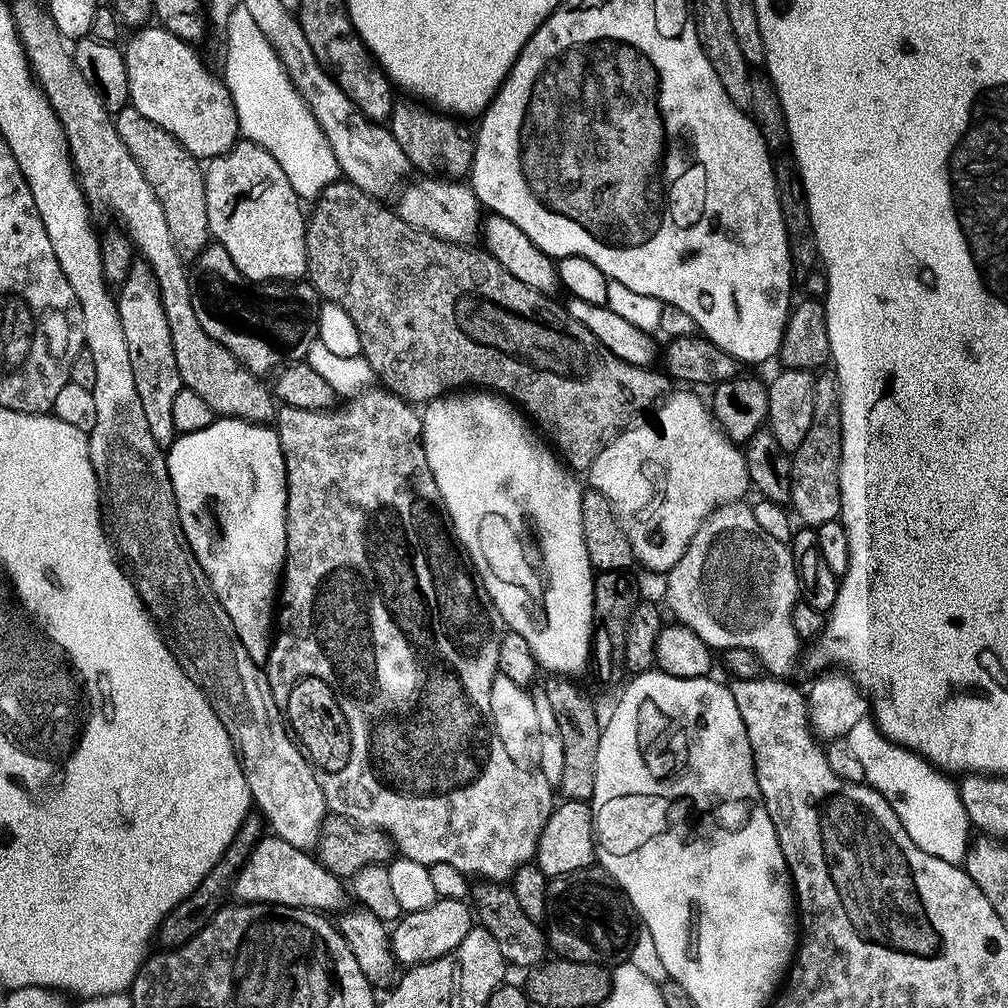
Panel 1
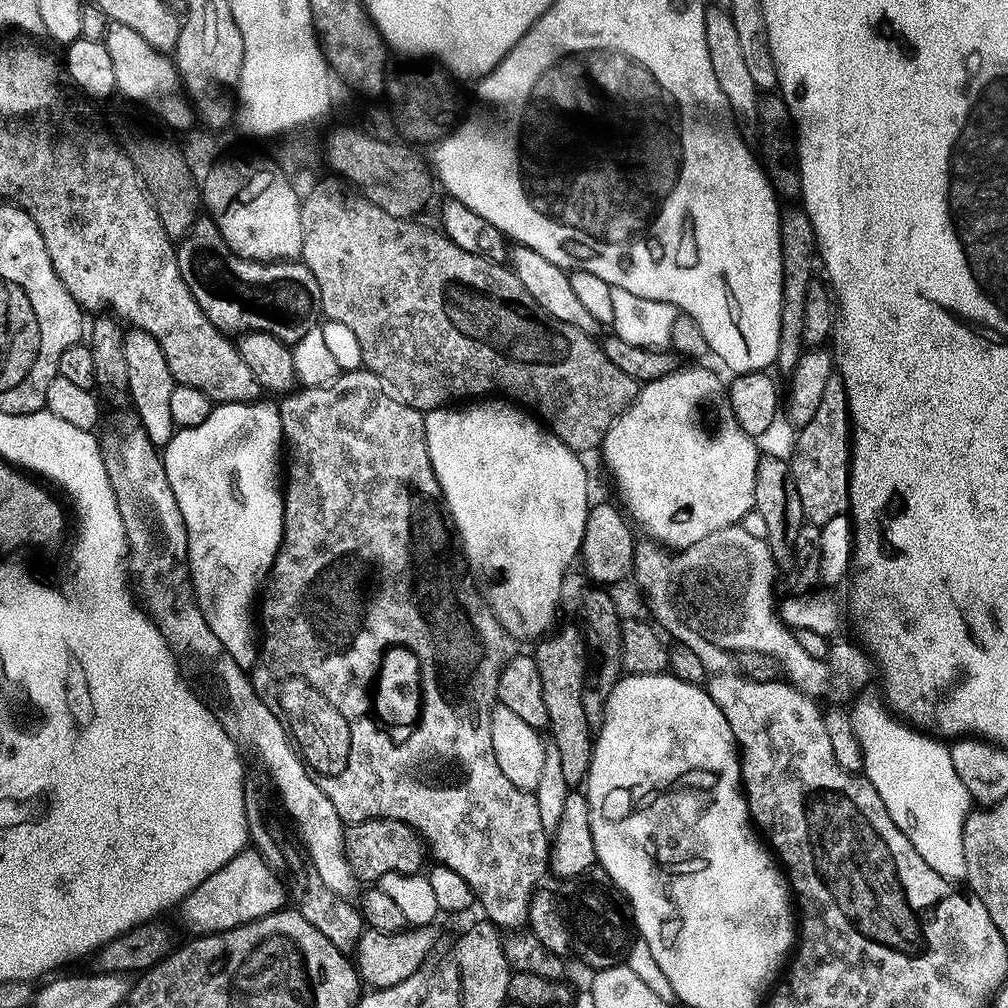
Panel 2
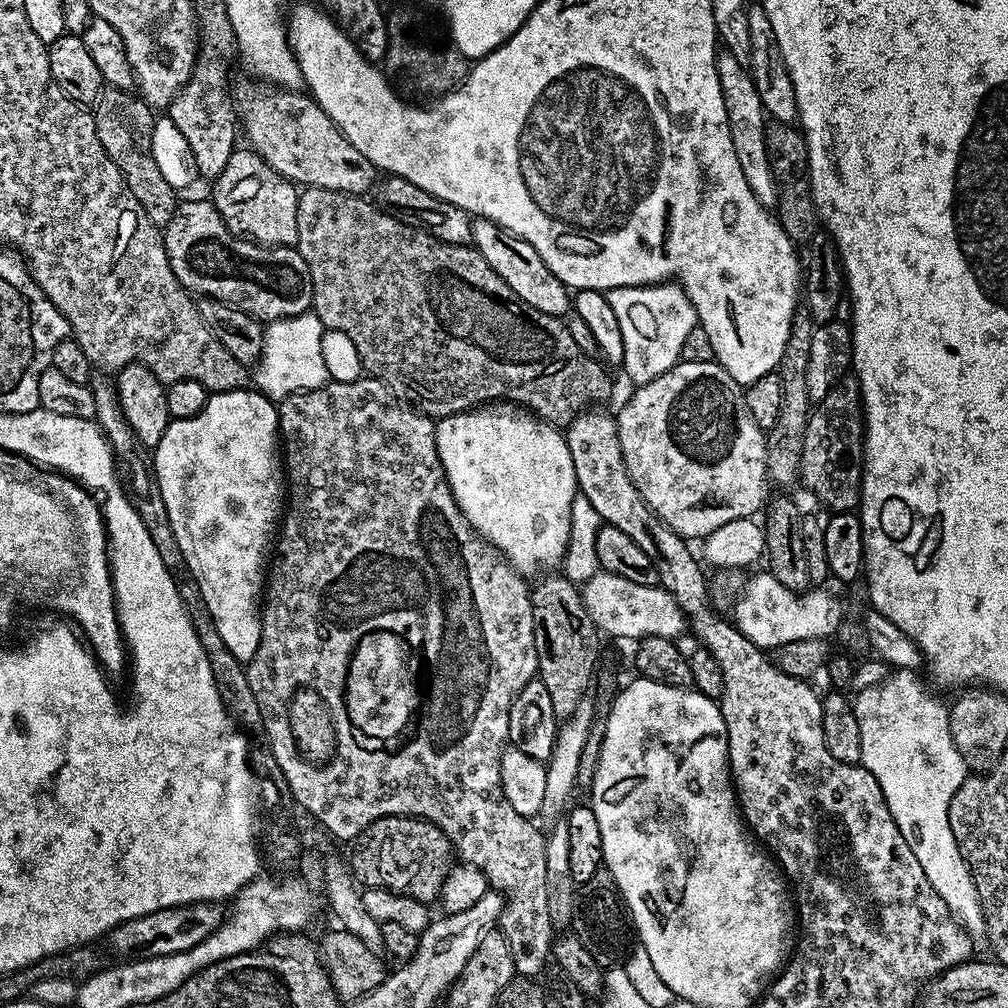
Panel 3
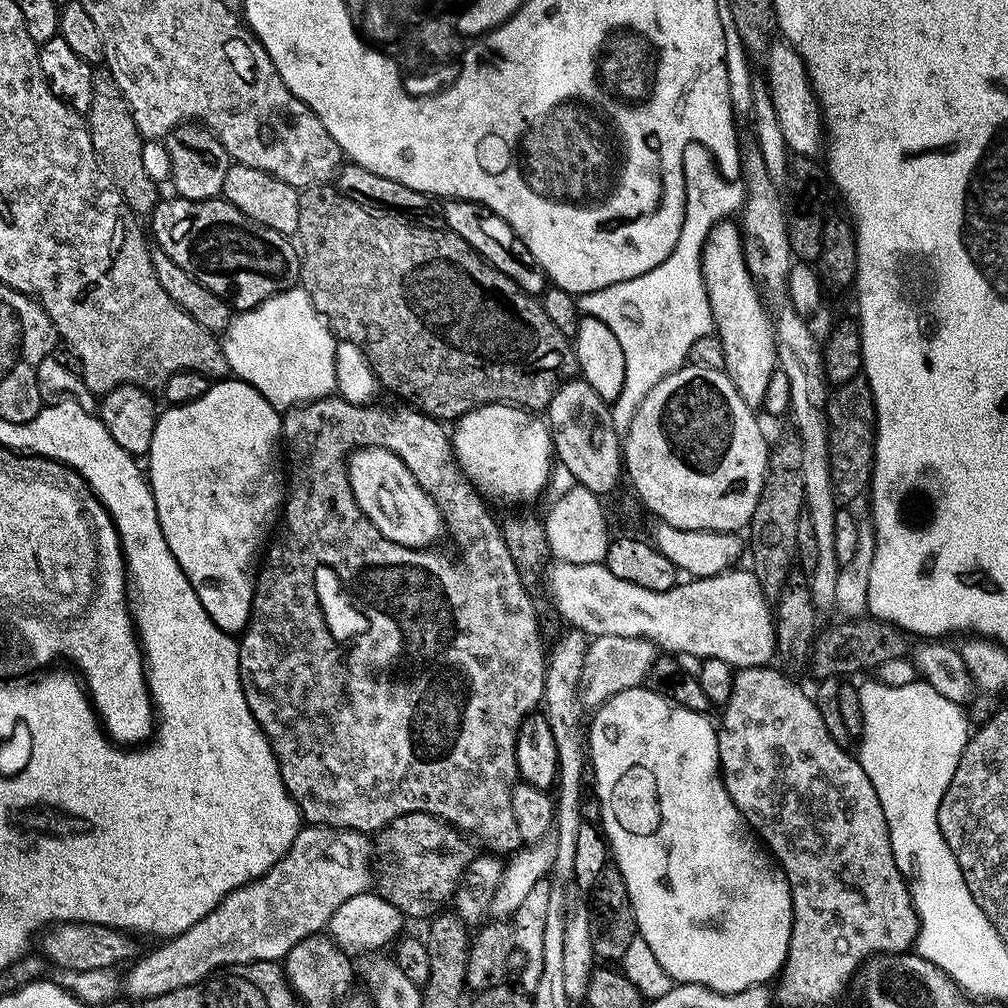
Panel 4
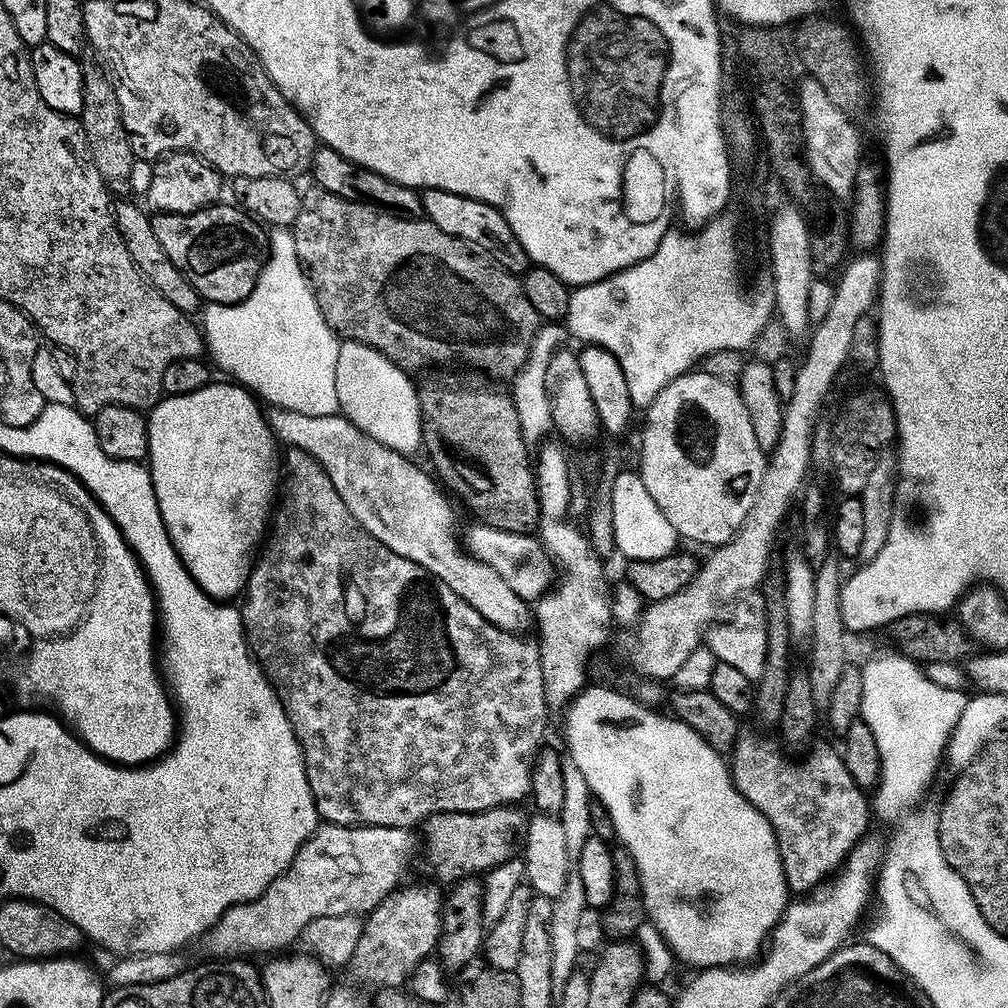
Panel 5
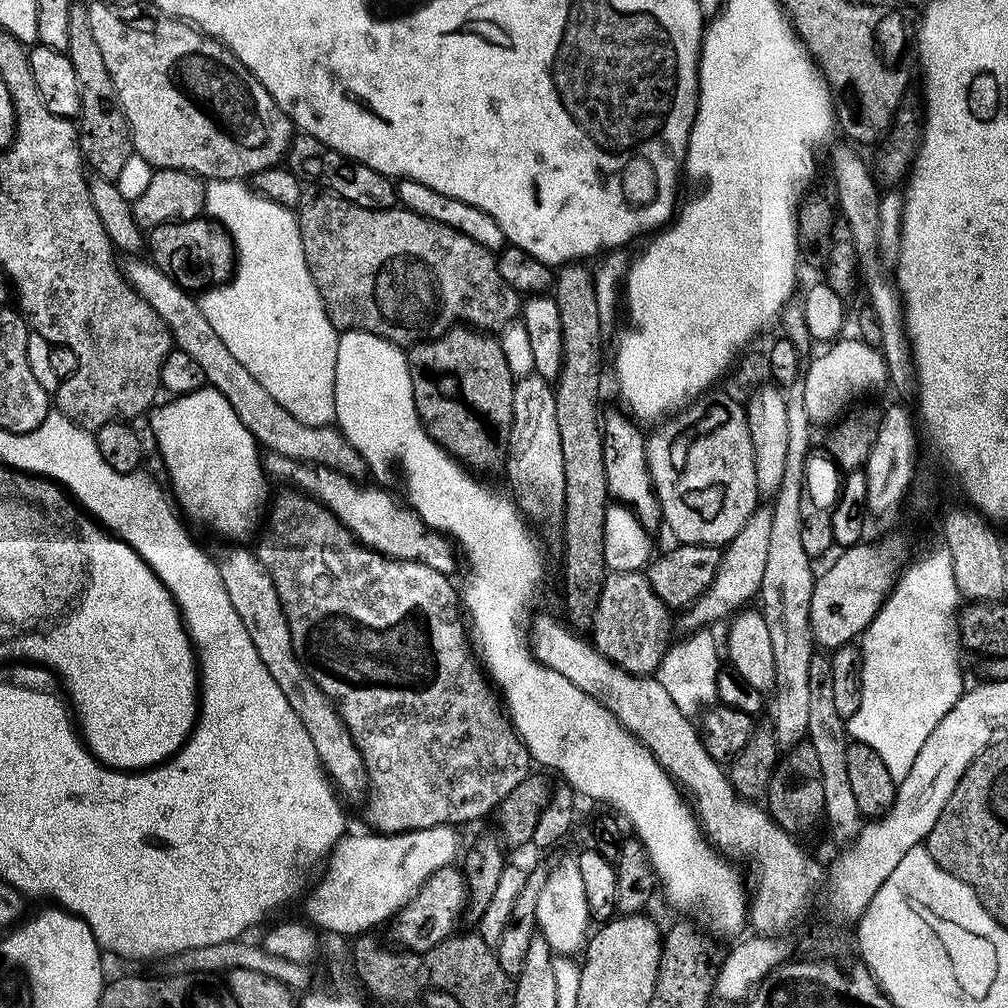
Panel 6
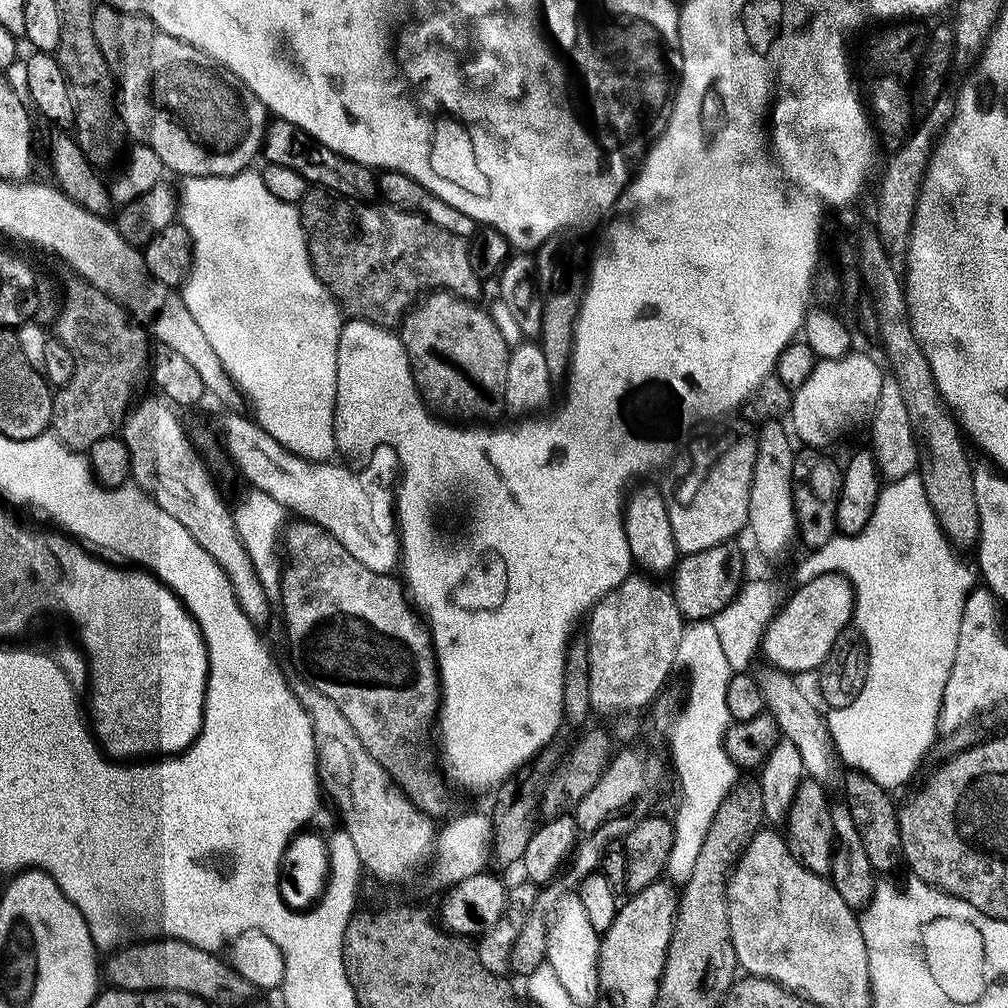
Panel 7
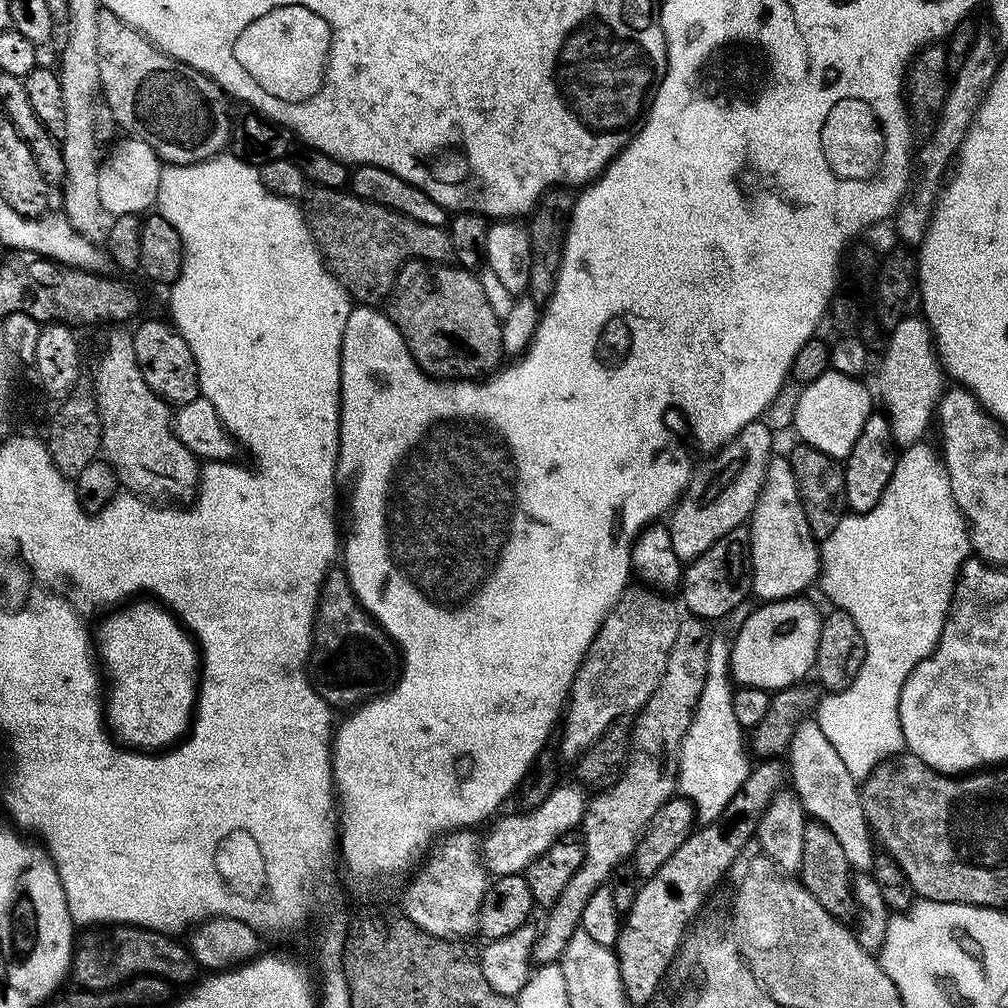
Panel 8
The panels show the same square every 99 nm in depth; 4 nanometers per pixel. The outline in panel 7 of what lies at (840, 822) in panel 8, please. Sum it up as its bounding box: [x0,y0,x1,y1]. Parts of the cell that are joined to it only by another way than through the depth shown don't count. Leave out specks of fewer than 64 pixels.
[758,666,838,782]

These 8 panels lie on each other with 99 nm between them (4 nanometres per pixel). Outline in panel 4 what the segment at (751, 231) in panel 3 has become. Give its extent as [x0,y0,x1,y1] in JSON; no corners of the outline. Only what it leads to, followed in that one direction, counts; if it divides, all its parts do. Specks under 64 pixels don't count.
[701,222,778,410]

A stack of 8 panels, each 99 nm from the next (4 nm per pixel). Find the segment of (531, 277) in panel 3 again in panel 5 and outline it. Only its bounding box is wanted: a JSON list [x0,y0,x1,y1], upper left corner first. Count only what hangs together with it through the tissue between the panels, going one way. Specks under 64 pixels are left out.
[420,188,530,274]

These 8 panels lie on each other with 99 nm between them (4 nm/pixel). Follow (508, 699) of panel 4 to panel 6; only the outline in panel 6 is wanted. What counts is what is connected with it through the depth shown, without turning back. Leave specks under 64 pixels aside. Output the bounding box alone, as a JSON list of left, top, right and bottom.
[258,490,534,834]

